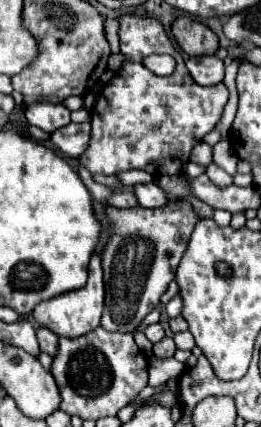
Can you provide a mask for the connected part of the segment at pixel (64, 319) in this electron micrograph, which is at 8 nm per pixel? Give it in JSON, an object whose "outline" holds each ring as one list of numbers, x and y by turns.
{"outline":[[92,255,90,267,88,267,88,283,82,289,76,291,68,291,62,293,58,297,52,297,50,301,42,301,34,307,32,317,36,319,36,323,40,327,46,327,50,331,54,331,60,337,80,337,90,333,92,329,96,329,100,325,100,317,102,317,102,309,104,309,104,281,102,281,102,267,100,267,100,255]]}

